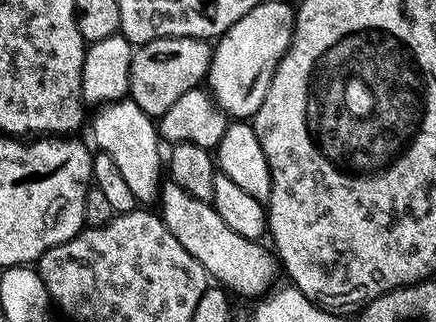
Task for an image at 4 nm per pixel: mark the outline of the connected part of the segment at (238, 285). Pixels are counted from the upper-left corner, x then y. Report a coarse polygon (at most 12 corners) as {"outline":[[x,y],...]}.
{"outline":[[178,184],[160,215],[219,285],[263,297],[275,255]]}

